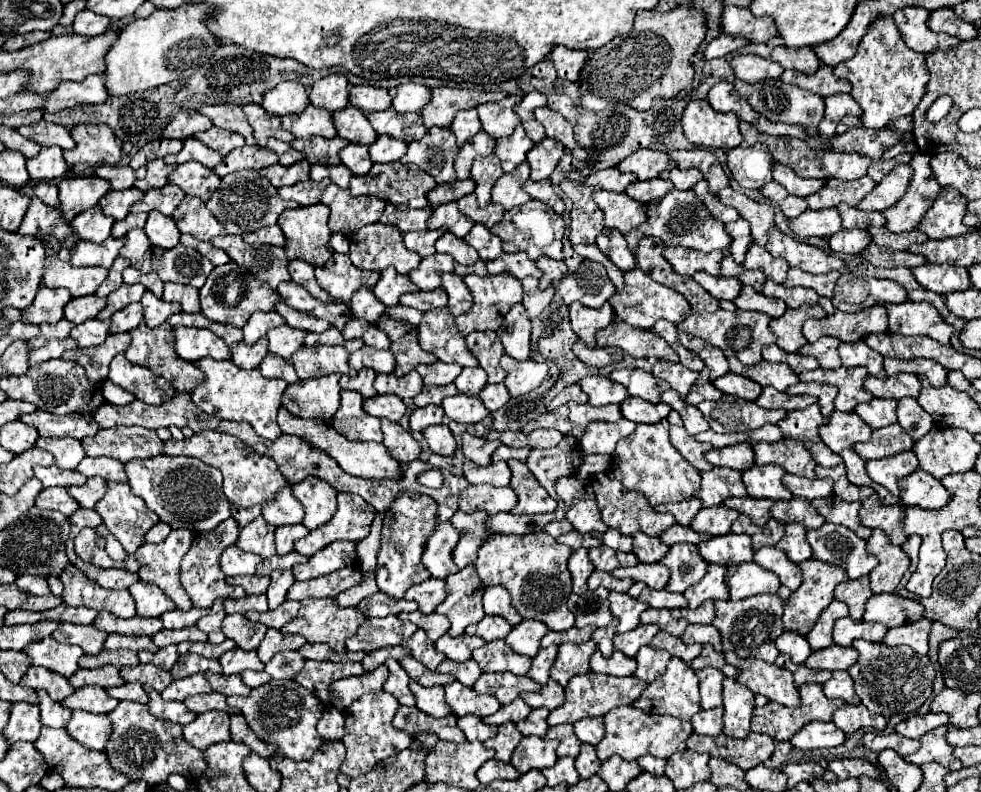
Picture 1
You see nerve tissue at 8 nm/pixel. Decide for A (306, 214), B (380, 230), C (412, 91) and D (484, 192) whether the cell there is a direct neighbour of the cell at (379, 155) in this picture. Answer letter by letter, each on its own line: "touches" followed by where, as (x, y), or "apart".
A: apart
B: apart
C: apart
D: apart

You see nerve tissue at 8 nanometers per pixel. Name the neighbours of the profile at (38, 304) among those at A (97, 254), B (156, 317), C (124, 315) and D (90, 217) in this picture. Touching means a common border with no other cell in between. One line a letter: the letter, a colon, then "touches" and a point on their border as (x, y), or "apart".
A: apart
B: apart
C: apart
D: apart

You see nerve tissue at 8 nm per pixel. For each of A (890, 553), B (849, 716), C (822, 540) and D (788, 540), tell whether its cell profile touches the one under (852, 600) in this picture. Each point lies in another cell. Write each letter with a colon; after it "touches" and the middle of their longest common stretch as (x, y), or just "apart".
A: touches (869, 585)
B: apart
C: touches (859, 577)
D: apart

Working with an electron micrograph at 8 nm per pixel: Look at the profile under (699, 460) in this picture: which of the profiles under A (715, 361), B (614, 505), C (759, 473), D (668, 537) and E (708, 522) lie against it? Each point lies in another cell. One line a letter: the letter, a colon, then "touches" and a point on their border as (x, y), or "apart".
A: apart
B: apart
C: apart
D: apart
E: apart

